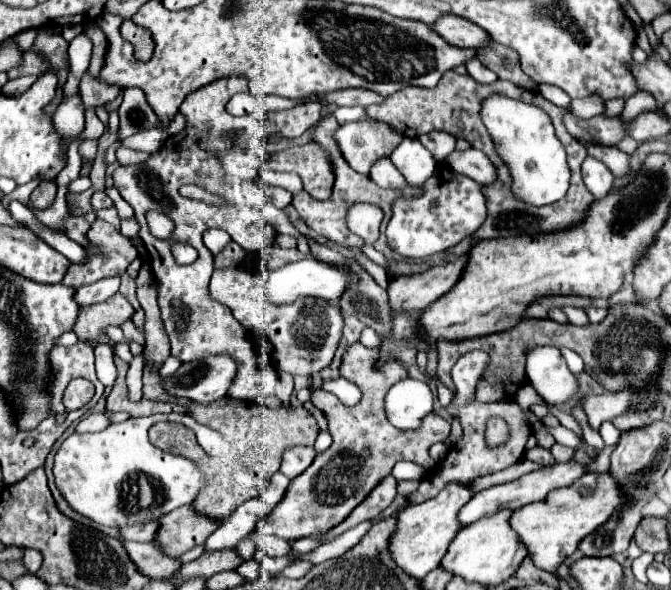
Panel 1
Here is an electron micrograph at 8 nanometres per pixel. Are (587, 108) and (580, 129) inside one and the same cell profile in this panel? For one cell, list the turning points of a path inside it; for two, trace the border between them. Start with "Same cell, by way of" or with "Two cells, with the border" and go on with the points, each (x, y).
Two cells, with the border (569, 111), (572, 111), (573, 115), (581, 119), (590, 119), (597, 115), (603, 115)

